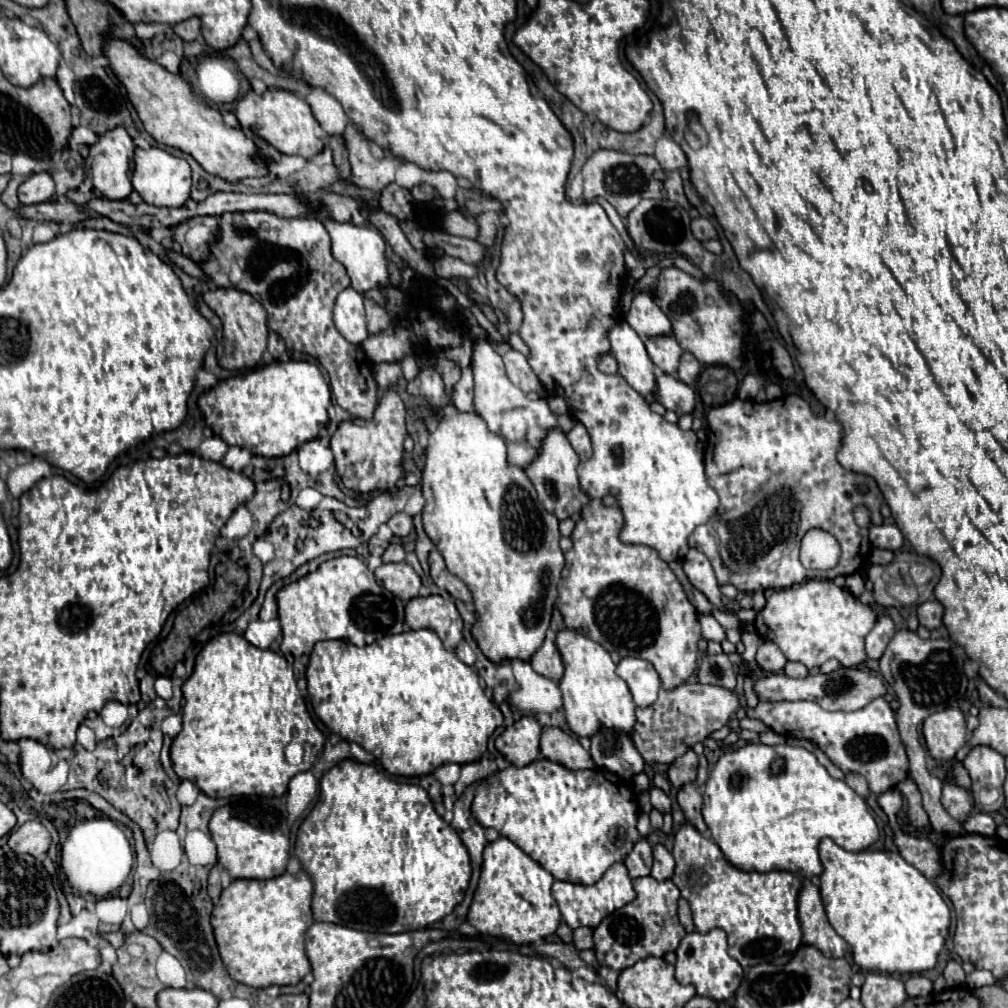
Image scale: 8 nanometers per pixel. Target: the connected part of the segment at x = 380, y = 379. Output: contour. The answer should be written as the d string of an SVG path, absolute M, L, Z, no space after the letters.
M378 363L378 365L374 365L374 373L376 373L378 387L386 389L386 387L398 383L398 379L402 377L402 367L398 363Z

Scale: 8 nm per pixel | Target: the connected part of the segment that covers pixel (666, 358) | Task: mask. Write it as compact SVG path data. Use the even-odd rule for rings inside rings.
M672 335L648 337L644 341L644 345L646 345L646 351L648 351L648 355L650 355L650 359L656 367L660 367L668 375L676 373L676 365L680 361L682 349L680 349L678 341Z

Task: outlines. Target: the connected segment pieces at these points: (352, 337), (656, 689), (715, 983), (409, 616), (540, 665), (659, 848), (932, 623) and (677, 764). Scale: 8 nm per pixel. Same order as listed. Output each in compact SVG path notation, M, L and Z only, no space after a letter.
M352 287L344 289L336 299L334 325L346 337L348 343L360 345L368 337L364 297Z
M624 657L618 663L618 675L628 683L634 703L638 707L648 707L658 699L662 681L652 663L638 657Z
M712 929L708 933L692 931L676 949L676 981L682 985L694 985L696 993L708 999L724 1001L736 993L742 981L742 967L736 959L728 955L728 943L726 933L722 929Z
M440 595L414 597L406 605L406 625L410 629L432 629L450 651L454 651L462 641L464 631L464 623L456 611L456 605Z
M548 635L546 641L542 643L542 647L532 655L530 659L530 665L536 673L552 679L552 681L560 681L562 673L564 673L564 667L562 667L562 659L560 659L560 653L554 645L554 637Z
M656 845L654 847L654 867L652 867L652 877L658 881L668 881L674 875L674 859L672 855L666 851L664 845Z
M924 601L922 605L918 605L918 621L926 629L940 627L942 613L944 613L944 607L938 601Z
M690 749L686 755L678 757L678 759L670 765L670 769L668 769L668 779L670 779L670 783L678 789L680 785L694 781L694 779L696 779L696 765L698 765L698 757L696 757L696 753Z

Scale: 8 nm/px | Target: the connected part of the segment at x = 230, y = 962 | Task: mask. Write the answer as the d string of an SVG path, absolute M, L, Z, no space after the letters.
M300 871L296 875L284 873L280 877L268 881L254 881L254 879L236 879L230 883L228 889L222 891L218 905L212 911L212 927L218 943L220 957L224 967L228 969L230 977L238 983L248 987L268 987L268 985L296 985L304 979L312 969L310 961L304 951L304 933L314 923L310 901L312 901L312 879Z

